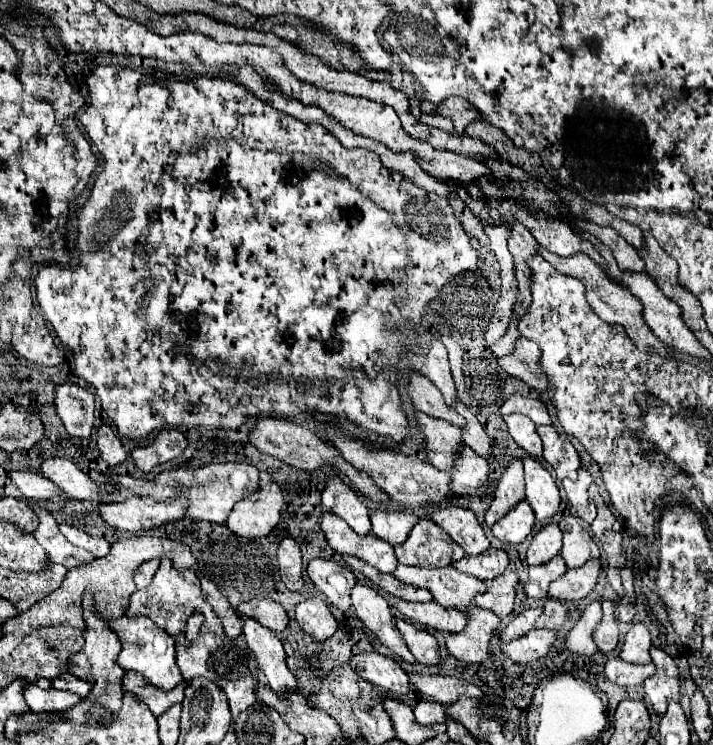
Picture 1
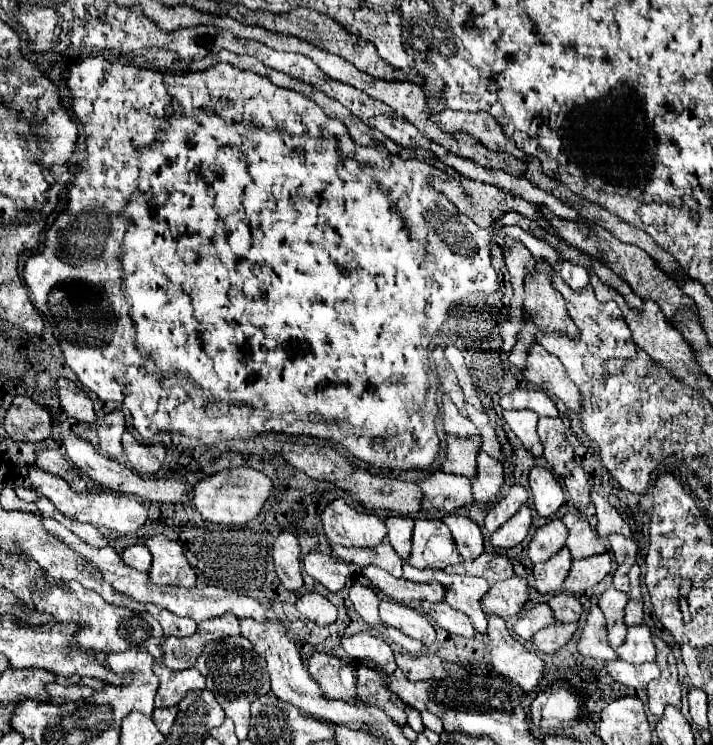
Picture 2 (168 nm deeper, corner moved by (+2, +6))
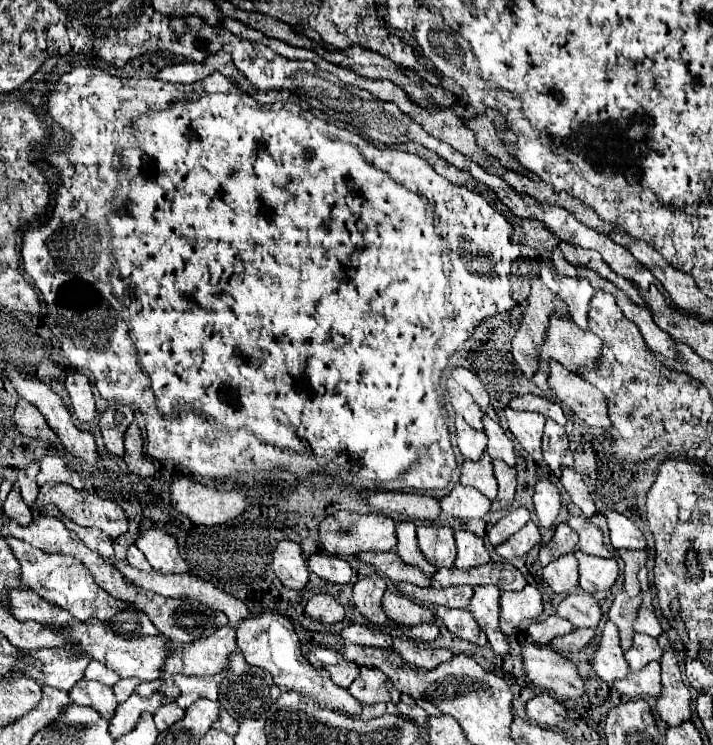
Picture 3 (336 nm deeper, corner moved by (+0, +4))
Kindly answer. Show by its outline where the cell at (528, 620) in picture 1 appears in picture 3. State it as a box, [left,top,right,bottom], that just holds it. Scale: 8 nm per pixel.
[528,615,574,647]

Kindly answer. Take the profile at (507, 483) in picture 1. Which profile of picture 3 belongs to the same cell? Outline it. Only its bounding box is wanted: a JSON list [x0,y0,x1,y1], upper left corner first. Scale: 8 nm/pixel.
[488,507,530,547]

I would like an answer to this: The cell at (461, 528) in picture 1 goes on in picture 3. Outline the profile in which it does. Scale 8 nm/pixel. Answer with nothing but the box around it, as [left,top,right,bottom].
[454,531,490,569]

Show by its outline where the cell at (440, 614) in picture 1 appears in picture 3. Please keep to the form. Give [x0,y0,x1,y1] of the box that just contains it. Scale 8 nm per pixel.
[436,606,488,647]

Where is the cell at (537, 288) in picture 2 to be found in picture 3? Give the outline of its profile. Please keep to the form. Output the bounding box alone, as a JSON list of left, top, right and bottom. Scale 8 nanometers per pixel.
[532,315,602,391]

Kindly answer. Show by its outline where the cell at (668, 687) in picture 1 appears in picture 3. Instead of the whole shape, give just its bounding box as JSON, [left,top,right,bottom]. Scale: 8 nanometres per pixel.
[656,633,692,725]

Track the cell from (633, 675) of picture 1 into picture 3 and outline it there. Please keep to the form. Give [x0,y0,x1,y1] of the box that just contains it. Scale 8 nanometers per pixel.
[614,661,662,697]

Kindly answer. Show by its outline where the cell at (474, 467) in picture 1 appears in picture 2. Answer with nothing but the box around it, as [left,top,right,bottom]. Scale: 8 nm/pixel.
[472,451,504,503]

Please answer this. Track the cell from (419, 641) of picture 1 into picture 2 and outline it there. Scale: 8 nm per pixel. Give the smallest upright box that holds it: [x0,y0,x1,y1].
[380,601,436,647]

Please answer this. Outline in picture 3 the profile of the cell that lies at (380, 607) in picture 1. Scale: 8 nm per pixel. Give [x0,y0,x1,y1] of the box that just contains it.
[354,575,390,629]

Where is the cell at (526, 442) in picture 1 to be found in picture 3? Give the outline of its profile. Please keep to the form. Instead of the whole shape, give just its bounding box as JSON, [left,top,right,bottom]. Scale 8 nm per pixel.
[506,407,546,461]

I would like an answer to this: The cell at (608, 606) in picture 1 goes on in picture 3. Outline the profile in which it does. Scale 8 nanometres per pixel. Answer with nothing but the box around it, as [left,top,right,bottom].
[610,591,642,651]

